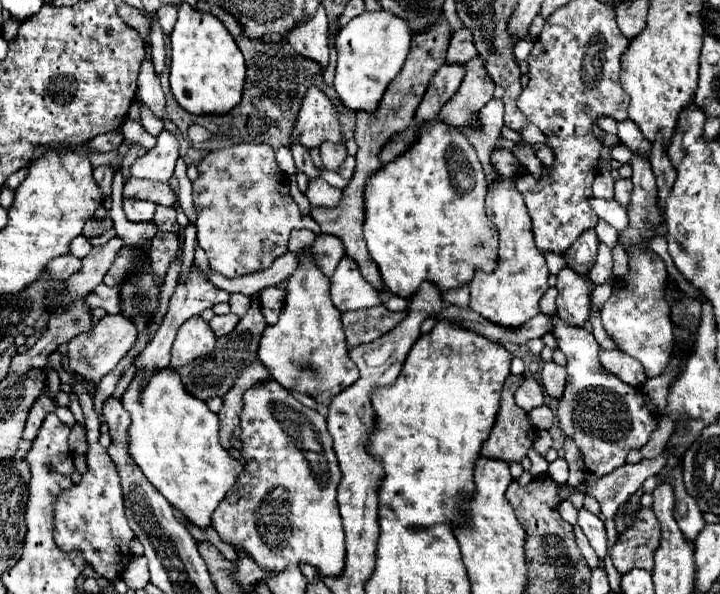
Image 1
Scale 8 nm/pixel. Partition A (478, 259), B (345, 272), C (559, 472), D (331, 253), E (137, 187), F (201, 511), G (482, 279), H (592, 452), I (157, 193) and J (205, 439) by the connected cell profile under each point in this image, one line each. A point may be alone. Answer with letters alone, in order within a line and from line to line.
A
B
C
D
E I
F J
G
H

